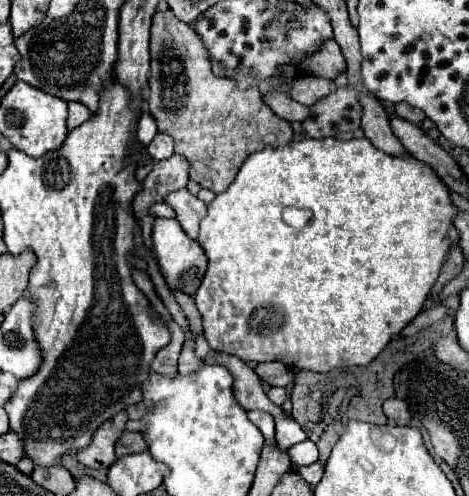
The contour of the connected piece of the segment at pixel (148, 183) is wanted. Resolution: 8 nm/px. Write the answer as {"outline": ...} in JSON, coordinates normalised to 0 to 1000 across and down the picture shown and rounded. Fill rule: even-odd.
{"outline":[[[367,310],[358,323],[341,323],[328,331],[320,351],[303,367],[303,383],[286,395],[281,419],[290,440],[299,444],[311,500],[320,500],[320,468],[328,452],[328,435],[316,431],[320,411],[345,407],[354,387],[392,379],[401,367],[401,347],[405,347],[405,327],[384,310]]]}

